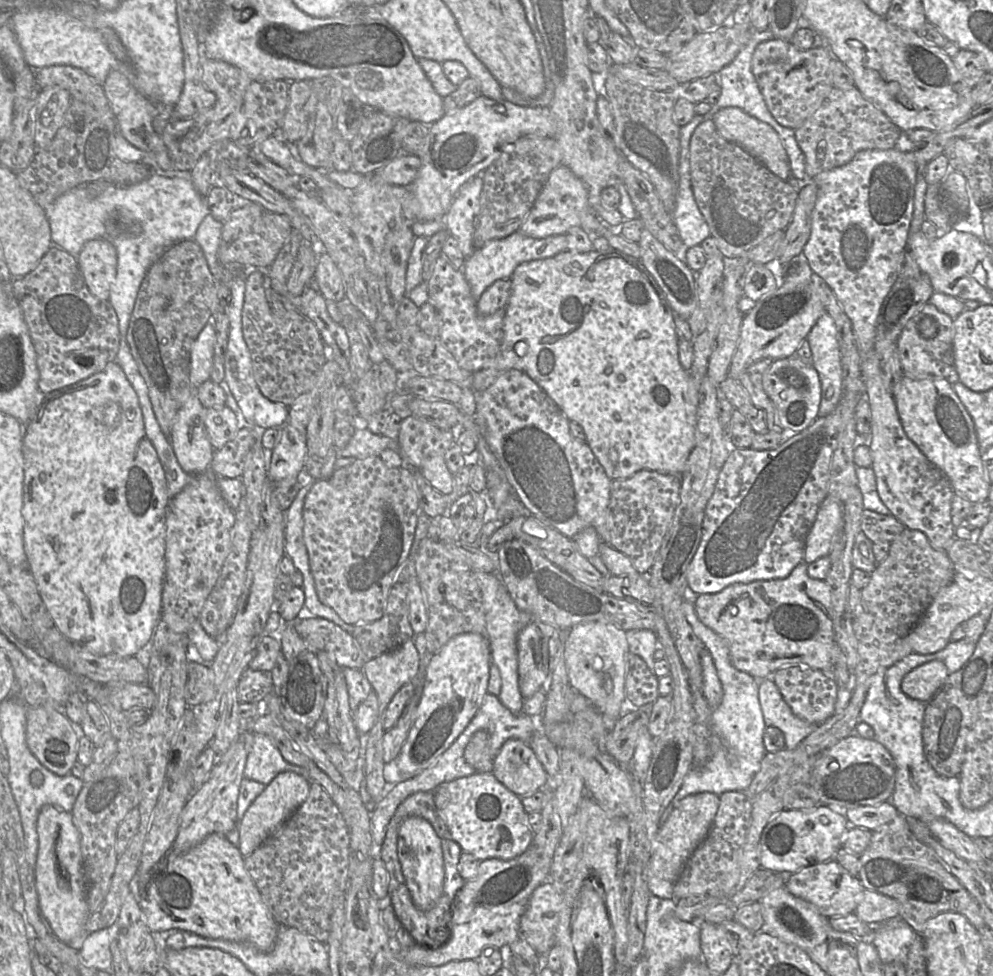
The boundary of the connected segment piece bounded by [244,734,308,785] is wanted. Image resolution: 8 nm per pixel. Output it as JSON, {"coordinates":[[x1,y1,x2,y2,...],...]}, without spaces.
{"coordinates":[[254,734,244,777,268,785,279,773,285,771,295,772,308,780,306,768,287,762,267,735]]}

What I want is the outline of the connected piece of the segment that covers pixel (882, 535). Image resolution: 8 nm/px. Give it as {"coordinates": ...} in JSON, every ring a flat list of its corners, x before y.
{"coordinates":[[864,509,861,515,861,531,872,542,892,542,905,529,896,517,883,515,869,509]]}

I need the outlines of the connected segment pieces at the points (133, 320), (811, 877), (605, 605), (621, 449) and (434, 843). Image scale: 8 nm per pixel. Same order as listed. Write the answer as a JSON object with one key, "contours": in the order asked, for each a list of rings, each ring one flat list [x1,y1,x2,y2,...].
{"contours":[[[192,239,169,247,148,269,130,317,126,341,144,379,152,408,163,434,169,437,177,412,190,396,190,351,202,329,213,320,220,286,227,286,211,274,201,247]],[[837,860,811,865,792,874,785,887,796,897,814,904,828,918,854,913,865,887,860,879,852,876]],[[508,541,491,556,498,560,497,575,516,606,537,622,568,631,575,625,598,621,614,624,623,631,646,629,656,633,657,612,644,611,633,603,578,582,526,542]],[[593,249,586,253,566,250,550,258,518,265,510,281,511,294,505,307,500,351,492,362,487,362,482,369,473,373,471,389,482,392,504,372,511,369,522,371,544,390,570,421,575,421,584,429,586,443,612,481,628,478,641,470,681,475,694,445,698,390,689,371,685,370,679,361,679,340,675,330,674,312,664,292,642,261,616,250,600,252]],[[407,817,398,828,397,854,413,904,421,911,431,909,443,895,444,863,440,837,426,819]]]}

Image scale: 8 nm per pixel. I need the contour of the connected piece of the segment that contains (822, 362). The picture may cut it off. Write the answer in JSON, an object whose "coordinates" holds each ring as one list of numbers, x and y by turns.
{"coordinates":[[822,315,806,337,811,352,812,366,821,382,819,416,831,413,843,396,843,372,840,342,833,318]]}

